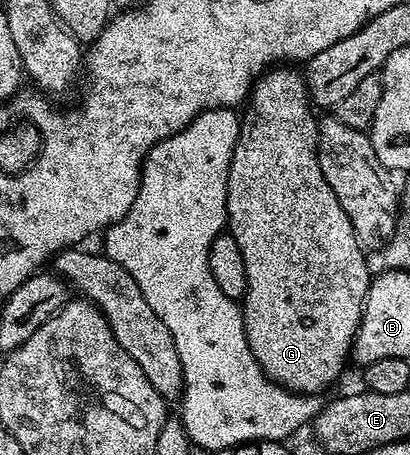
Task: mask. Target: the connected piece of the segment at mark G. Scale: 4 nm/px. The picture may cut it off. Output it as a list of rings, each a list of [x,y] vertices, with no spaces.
[[[272,67],[261,73],[252,87],[252,92],[246,102],[248,110],[242,113],[240,134],[236,140],[236,146],[232,152],[232,162],[228,168],[228,204],[227,232],[242,250],[242,263],[246,269],[246,283],[248,286],[242,298],[244,311],[244,330],[246,339],[250,345],[250,351],[254,353],[254,359],[258,361],[264,374],[272,381],[277,381],[283,389],[290,389],[293,393],[305,395],[323,394],[327,385],[332,385],[340,377],[344,364],[349,364],[352,352],[352,338],[356,336],[360,326],[360,310],[368,294],[368,282],[370,274],[367,269],[366,250],[356,238],[354,227],[342,211],[342,203],[338,203],[338,195],[330,191],[330,183],[322,175],[320,166],[320,127],[318,117],[315,117],[314,106],[308,95],[308,86],[304,83],[304,74],[296,67]]]

